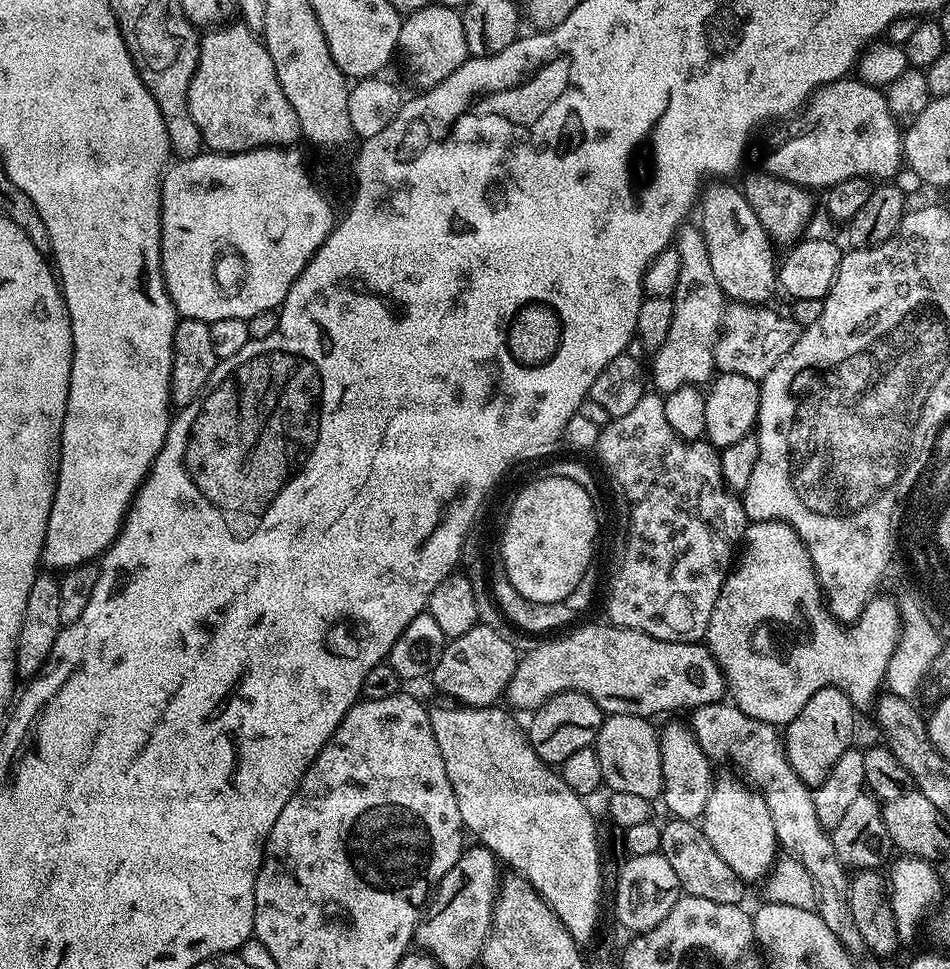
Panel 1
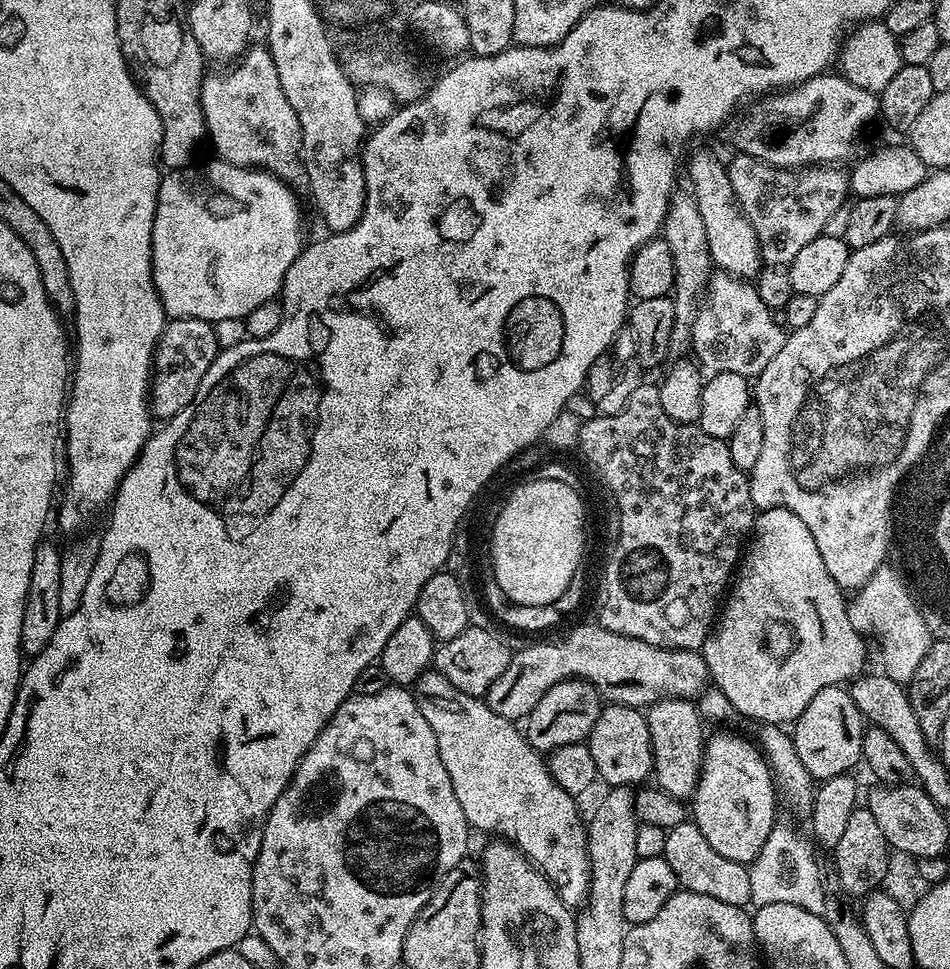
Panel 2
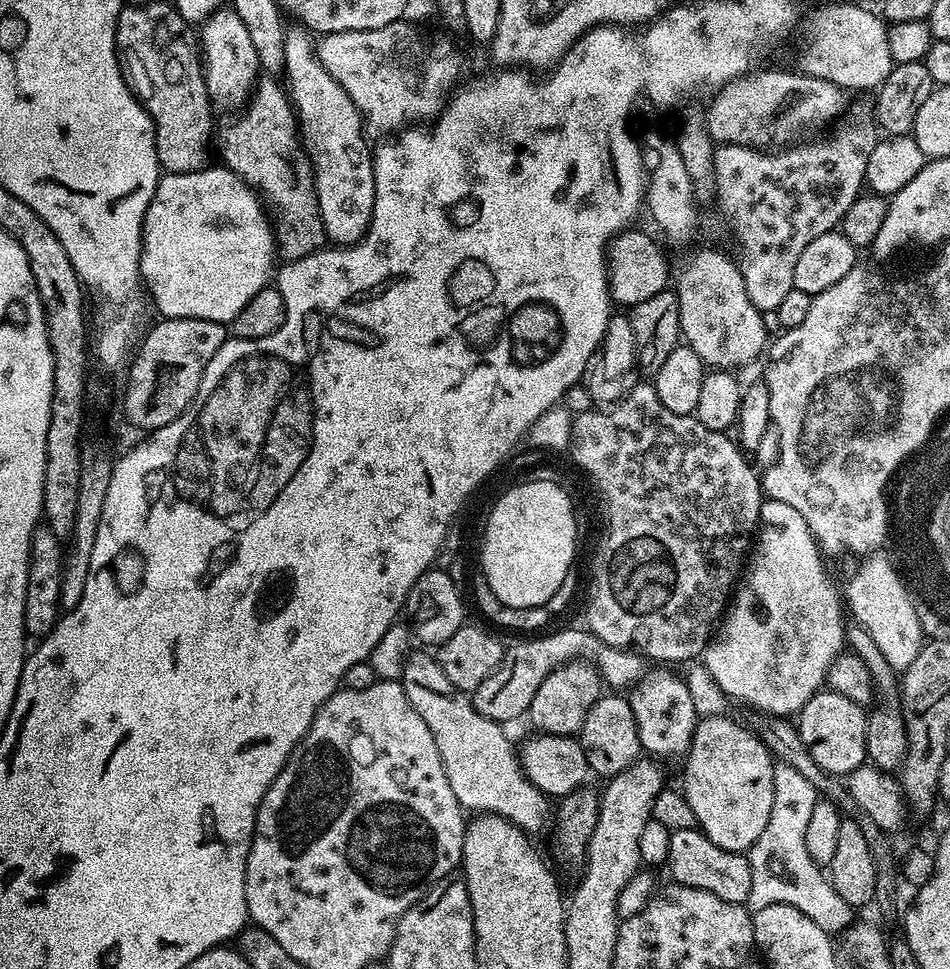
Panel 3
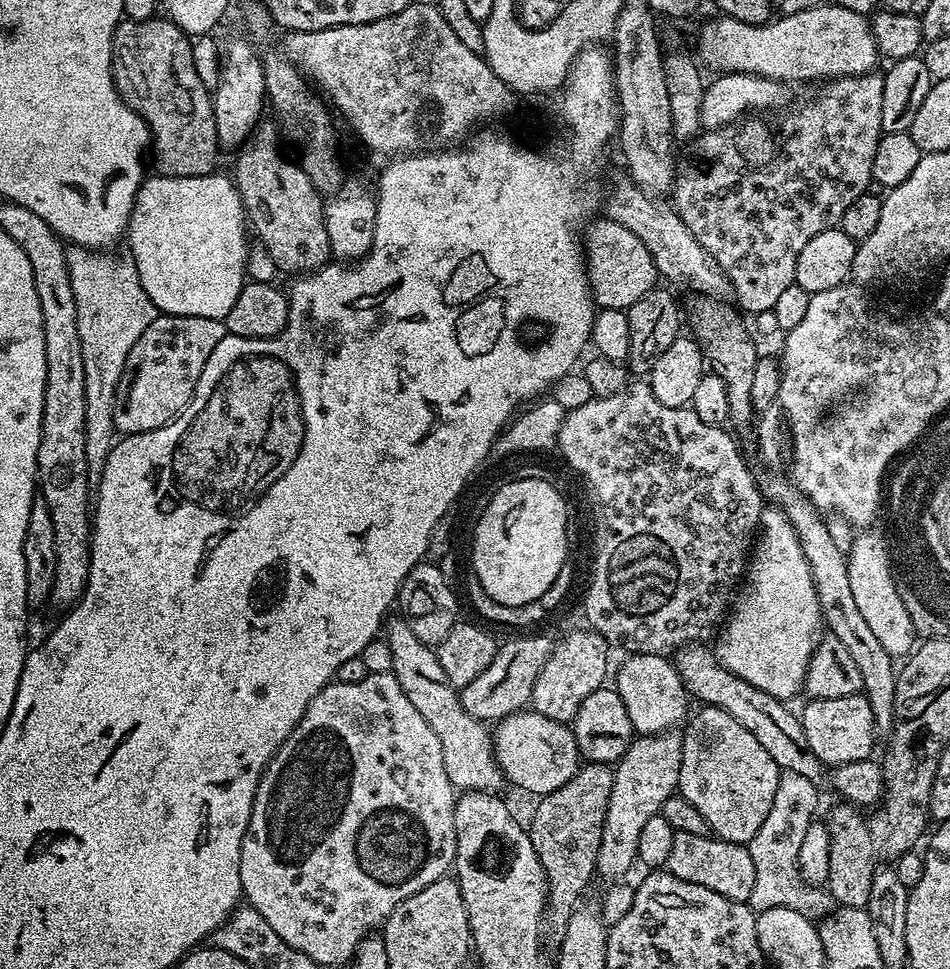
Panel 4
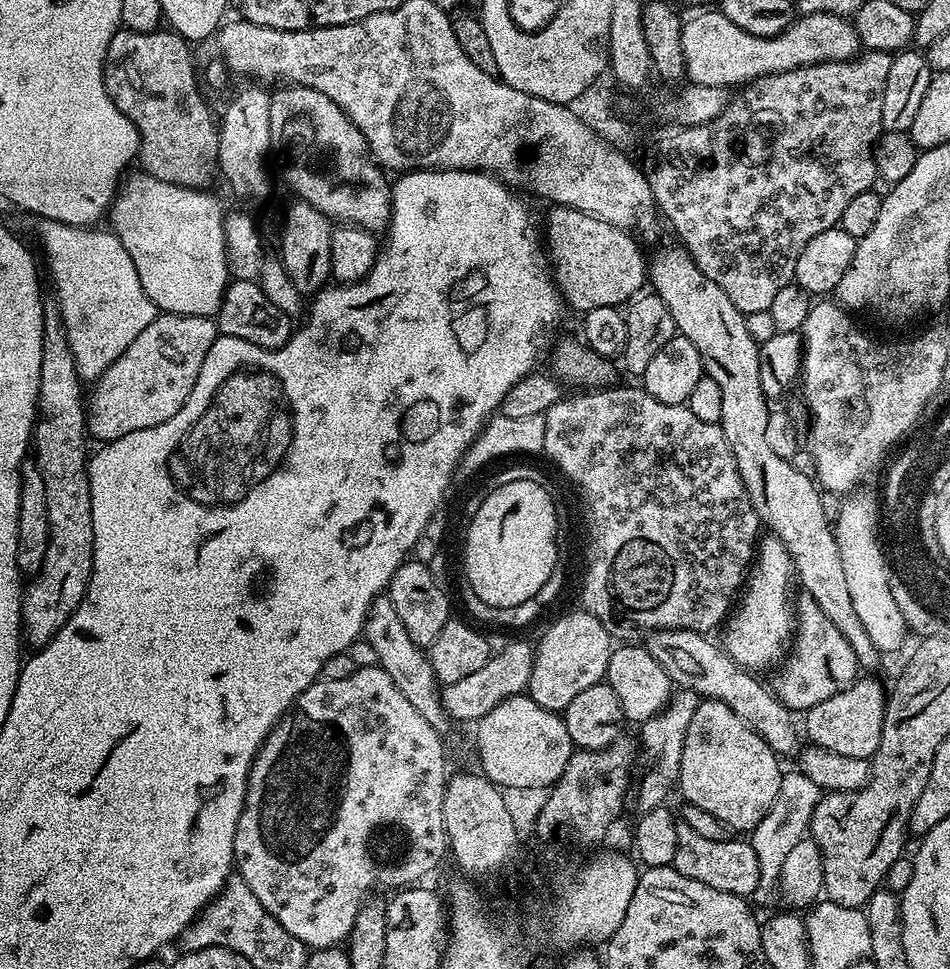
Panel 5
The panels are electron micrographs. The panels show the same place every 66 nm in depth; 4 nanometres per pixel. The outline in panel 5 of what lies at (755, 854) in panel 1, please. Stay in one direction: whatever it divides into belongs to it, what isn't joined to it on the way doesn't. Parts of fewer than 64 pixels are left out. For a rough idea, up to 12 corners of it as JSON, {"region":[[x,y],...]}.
{"region":[[704,698],[678,792],[733,833],[774,805],[776,751]]}

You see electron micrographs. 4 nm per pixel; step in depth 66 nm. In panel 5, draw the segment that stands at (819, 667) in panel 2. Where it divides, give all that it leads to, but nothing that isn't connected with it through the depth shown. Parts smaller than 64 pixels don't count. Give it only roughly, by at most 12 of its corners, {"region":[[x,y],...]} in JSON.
{"region":[[761,535],[722,647],[772,670],[794,635],[794,569]]}

